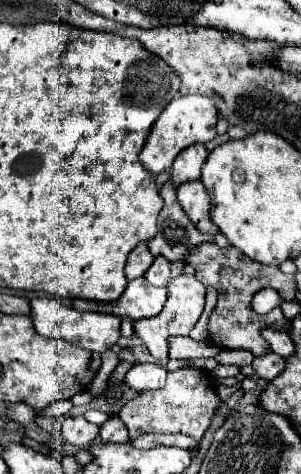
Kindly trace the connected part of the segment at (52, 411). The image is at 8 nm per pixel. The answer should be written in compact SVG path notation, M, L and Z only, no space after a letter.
M71 400L57 401L42 410L43 417L59 417L62 415L67 415L73 408L73 403Z

